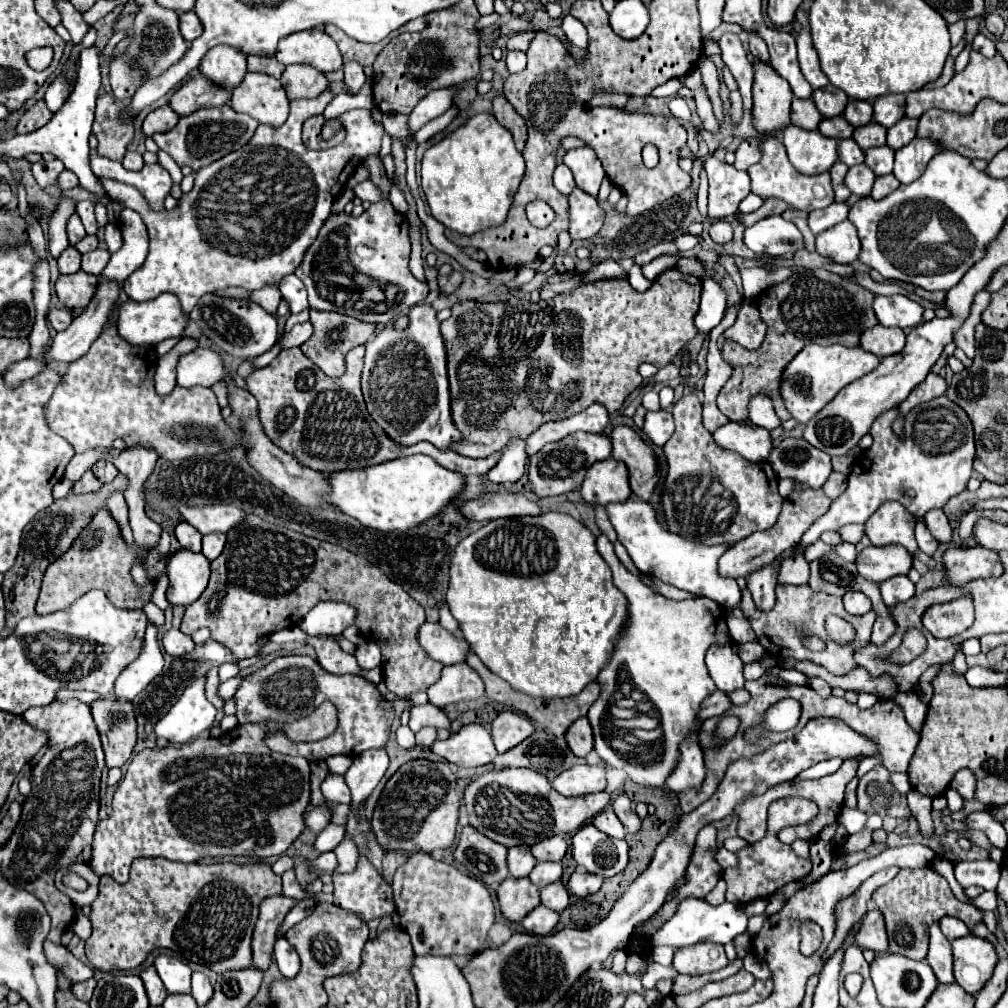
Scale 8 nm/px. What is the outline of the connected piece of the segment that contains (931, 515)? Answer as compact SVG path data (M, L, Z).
M930 510L926 516L926 526L930 530L930 534L940 542L940 544L948 544L952 542L952 526L946 518L946 514L942 510Z

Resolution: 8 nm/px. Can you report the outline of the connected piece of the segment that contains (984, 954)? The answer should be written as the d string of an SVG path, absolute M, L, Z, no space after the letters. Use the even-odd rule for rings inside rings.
M974 934L956 938L952 942L952 956L954 978L972 996L978 994L984 988L984 984L992 978L994 966L998 962L994 946L988 940L978 938Z

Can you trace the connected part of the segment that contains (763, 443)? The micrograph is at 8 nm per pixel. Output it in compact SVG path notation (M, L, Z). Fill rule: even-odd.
M728 422L716 430L714 440L722 448L736 450L748 462L764 462L772 450L772 438L766 428L754 426L752 422Z

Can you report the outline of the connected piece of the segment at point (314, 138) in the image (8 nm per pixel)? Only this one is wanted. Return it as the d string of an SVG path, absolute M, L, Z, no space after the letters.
M314 116L304 124L304 132L302 138L306 142L306 146L310 146L312 150L322 150L322 148L332 148L336 144L340 144L344 140L344 132L334 134L332 138L322 138L322 126L324 126L326 118L324 116Z

